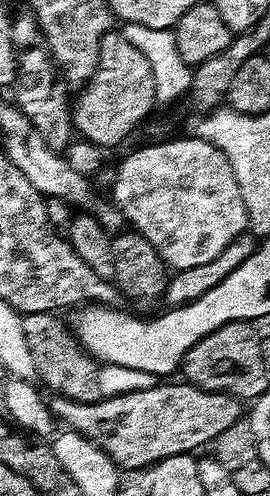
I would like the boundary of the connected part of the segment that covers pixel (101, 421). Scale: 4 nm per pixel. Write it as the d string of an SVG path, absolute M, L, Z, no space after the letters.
M160 381L155 387L147 387L141 391L131 391L121 395L109 395L99 399L97 403L83 403L53 394L50 406L53 416L65 428L77 431L116 462L117 468L125 472L136 471L139 467L151 468L159 459L174 457L185 453L199 452L199 447L211 444L218 433L230 429L245 414L246 407L235 395L226 391L203 391L201 387L187 381Z

